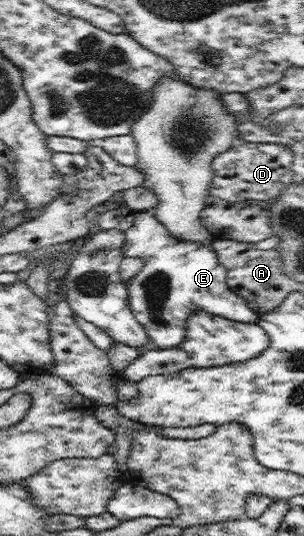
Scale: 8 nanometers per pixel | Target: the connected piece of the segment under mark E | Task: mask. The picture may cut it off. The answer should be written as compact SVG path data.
M136 212L134 222L124 231L124 256L142 258L144 266L132 279L128 287L130 308L134 318L142 324L150 339L154 340L159 349L178 346L186 338L188 317L198 311L206 311L212 315L240 323L257 323L259 316L250 305L226 282L227 270L218 260L216 252L210 246L180 242L168 234L168 229L150 212Z

